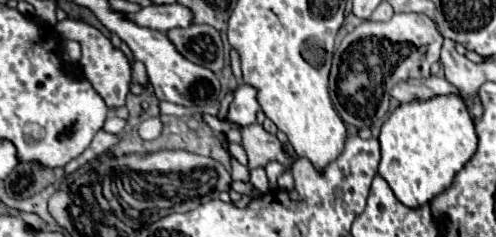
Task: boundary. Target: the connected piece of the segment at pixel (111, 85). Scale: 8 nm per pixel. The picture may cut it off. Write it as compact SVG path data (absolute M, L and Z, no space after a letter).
M64 19L56 25L56 31L64 37L64 39L74 39L82 45L82 59L80 59L80 69L82 73L88 77L88 81L94 85L94 89L100 93L100 97L106 101L106 105L114 111L118 107L122 107L126 103L126 95L130 91L130 77L132 77L132 69L128 59L124 57L124 53L120 49L114 49L110 39L104 37L98 29L94 29L88 23L76 21L76 19Z

